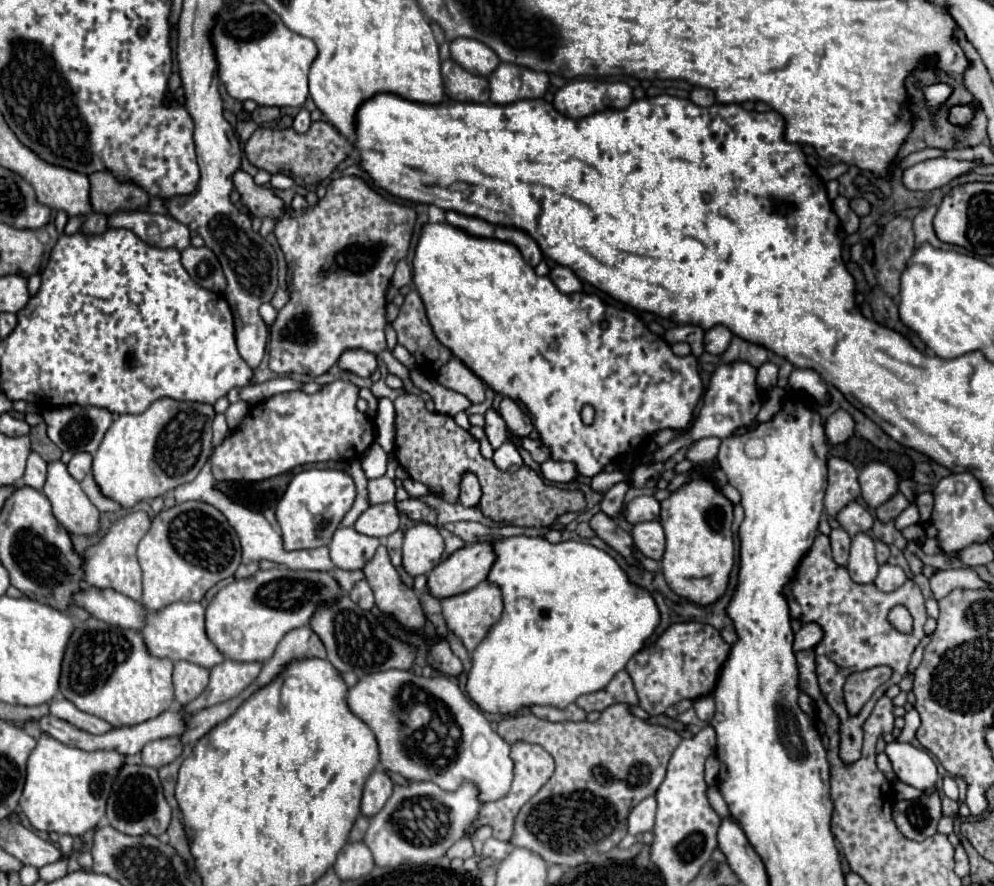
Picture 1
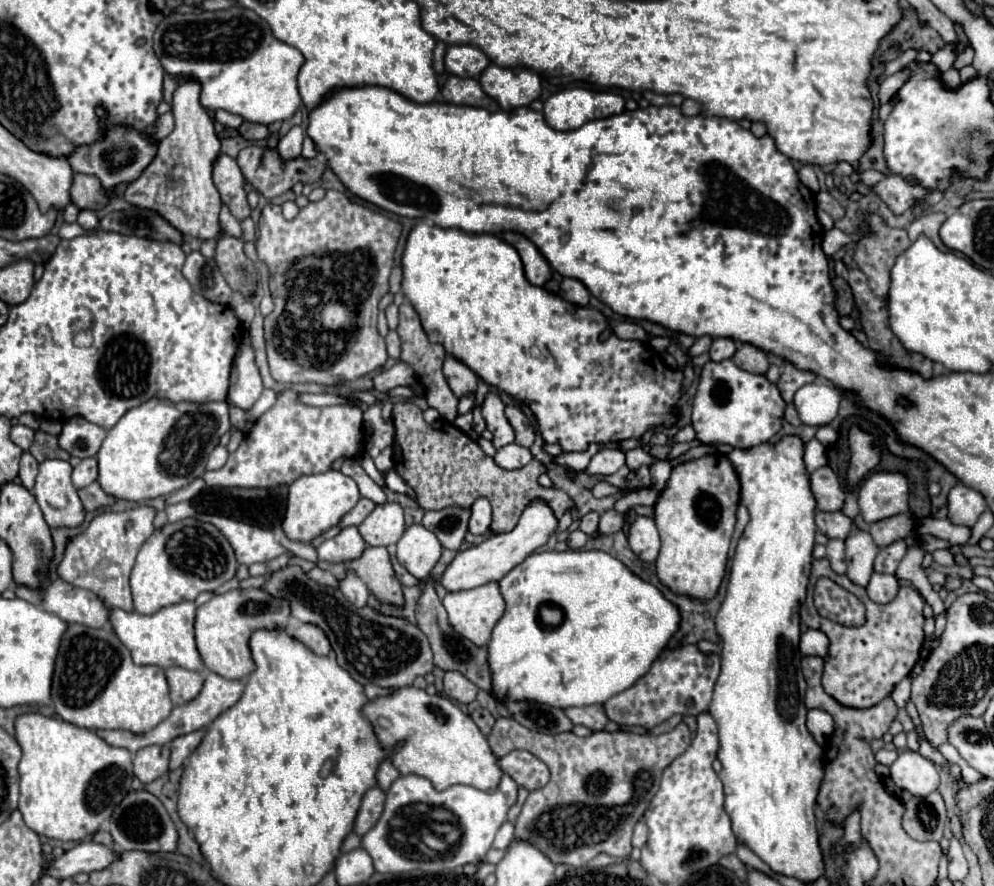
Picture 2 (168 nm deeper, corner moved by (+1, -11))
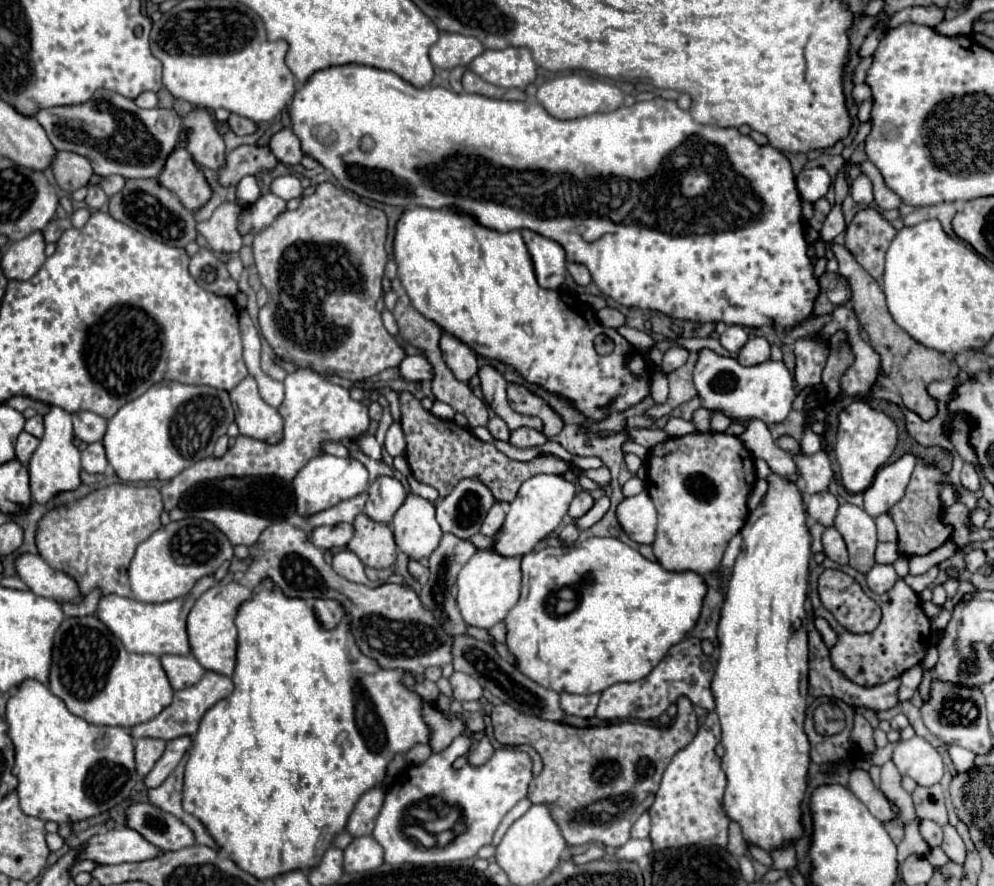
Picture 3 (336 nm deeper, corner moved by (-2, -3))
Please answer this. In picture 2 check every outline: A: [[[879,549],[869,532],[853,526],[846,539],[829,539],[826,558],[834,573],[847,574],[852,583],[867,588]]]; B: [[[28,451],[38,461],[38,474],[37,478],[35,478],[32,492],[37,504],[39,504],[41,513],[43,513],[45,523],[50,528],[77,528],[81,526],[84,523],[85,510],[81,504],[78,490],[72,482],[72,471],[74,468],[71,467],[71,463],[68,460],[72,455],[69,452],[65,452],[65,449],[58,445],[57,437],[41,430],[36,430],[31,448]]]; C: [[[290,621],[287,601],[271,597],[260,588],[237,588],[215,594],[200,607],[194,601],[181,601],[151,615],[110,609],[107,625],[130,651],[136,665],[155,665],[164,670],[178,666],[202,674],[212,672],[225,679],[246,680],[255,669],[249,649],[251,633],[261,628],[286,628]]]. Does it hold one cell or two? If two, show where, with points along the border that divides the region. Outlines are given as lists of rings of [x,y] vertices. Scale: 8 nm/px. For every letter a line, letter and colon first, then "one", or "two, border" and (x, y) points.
A: two, border (844, 540), (844, 557), (846, 573)
B: two, border (67, 460), (63, 458), (49, 458), (38, 462)
C: two, border (197, 607), (193, 624), (194, 643), (206, 672)

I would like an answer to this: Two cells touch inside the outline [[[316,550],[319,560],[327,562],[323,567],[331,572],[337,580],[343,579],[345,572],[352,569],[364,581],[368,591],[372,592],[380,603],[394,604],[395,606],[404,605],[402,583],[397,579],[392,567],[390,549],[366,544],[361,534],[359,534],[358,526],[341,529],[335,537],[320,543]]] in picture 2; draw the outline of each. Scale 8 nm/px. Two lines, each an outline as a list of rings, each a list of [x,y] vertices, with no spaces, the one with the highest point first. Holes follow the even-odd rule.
[[[358,526],[341,529],[333,538],[329,538],[316,548],[320,561],[329,564],[357,559],[363,553],[366,542],[359,534]]]
[[[366,544],[363,553],[357,559],[333,564],[327,562],[323,567],[337,580],[343,579],[345,572],[352,569],[380,603],[404,605],[402,583],[397,579],[392,567],[388,548]]]

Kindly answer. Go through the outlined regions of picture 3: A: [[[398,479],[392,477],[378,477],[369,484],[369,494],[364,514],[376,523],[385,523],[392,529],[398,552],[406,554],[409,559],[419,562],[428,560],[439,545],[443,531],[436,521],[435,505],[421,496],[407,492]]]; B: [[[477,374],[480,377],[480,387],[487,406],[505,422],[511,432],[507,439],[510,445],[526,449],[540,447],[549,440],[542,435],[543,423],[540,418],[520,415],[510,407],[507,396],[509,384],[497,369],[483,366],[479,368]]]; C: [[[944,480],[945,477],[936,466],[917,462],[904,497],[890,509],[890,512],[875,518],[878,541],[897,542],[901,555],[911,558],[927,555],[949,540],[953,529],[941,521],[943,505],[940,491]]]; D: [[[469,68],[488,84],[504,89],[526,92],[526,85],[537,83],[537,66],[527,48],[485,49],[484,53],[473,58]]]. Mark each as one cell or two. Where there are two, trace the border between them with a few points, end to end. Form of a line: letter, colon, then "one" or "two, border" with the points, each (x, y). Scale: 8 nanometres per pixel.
A: two, border (409, 492), (397, 509), (388, 524)
B: two, border (540, 431), (523, 426), (511, 432)
C: two, border (888, 513), (897, 530), (897, 541)
D: one

